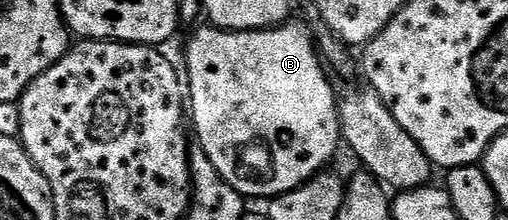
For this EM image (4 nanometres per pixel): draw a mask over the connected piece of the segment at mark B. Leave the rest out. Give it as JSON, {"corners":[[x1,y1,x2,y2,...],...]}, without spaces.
{"corners":[[290,20,281,26,265,30,219,30,216,26,206,24,203,25,203,30,198,30,191,36,190,43,186,46,186,70,184,66,184,74,188,79,188,110,192,115,192,130,193,133,194,130,198,133,197,145,202,147,208,160,212,160,216,172,220,172,224,181,237,194,241,194,247,199,263,198,263,200,269,200,279,194,295,190,297,186,304,185,309,178,329,167,326,165,329,164,330,157,337,152,338,142,340,146,339,99,334,99,334,90,330,87,329,80,326,79,327,71,324,69,324,62,316,49,314,35,304,21,294,21]]}

